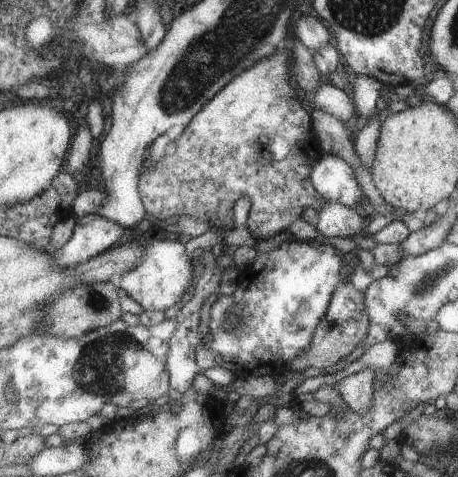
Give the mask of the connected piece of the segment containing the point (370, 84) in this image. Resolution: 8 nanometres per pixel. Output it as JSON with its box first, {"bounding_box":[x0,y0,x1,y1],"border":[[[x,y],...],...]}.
{"bounding_box":[352,75,384,126],"border":[[[357,75],[353,83],[352,95],[357,105],[357,113],[359,113],[357,117],[359,126],[377,114],[377,101],[384,89],[383,86],[384,84],[375,77]]]}

